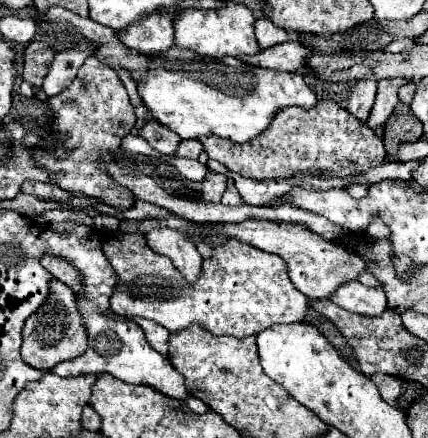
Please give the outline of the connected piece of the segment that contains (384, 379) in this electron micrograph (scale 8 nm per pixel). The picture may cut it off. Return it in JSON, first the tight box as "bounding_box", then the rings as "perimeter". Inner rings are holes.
{"bounding_box":[371,373,401,407],"perimeter":[[[375,373],[375,375],[371,377],[371,381],[377,385],[383,401],[387,401],[389,405],[399,407],[399,405],[397,405],[397,399],[399,399],[399,395],[401,395],[401,379],[389,377],[389,375],[383,375],[383,373]]]}

